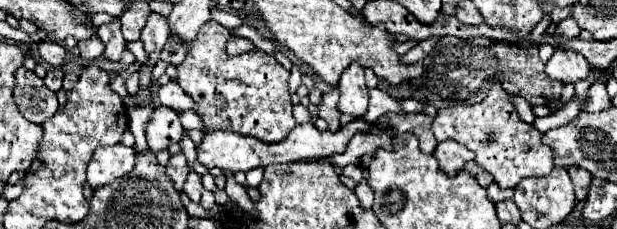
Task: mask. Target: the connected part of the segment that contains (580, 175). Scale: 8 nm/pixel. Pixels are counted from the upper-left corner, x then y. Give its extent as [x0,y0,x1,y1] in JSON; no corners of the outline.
[567,168,593,200]

